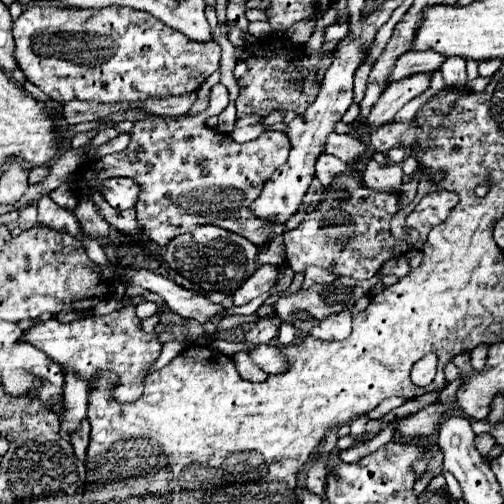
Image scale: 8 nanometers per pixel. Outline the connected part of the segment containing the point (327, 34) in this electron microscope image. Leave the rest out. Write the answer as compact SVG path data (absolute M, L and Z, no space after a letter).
M332 24L324 30L324 40L342 40L348 34L346 24Z

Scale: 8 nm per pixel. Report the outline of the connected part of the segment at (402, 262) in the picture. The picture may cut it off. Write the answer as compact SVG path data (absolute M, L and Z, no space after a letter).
M396 258L396 260L390 260L386 262L382 268L380 268L380 276L384 274L392 274L392 276L406 276L410 272L410 266L408 266L408 260L406 258Z

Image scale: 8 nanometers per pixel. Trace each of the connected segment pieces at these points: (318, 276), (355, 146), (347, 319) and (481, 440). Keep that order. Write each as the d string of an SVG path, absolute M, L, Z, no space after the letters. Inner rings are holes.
M308 266L306 272L304 272L304 281L301 286L302 289L307 289L313 284L321 284L321 280L334 280L336 276L330 272L330 270L322 269L318 266Z
M330 132L326 140L326 148L324 148L326 154L332 154L348 164L358 162L366 154L366 150L368 150L366 144L362 144L352 134L338 134L338 132Z
M340 312L322 320L316 328L310 330L310 336L318 340L344 340L350 336L350 330L352 330L352 314Z
M480 434L480 436L476 436L474 444L476 444L478 452L486 458L490 454L490 450L496 446L496 438L492 434Z

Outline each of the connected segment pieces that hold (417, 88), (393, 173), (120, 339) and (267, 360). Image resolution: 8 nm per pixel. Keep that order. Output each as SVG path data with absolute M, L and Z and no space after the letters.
M428 74L408 76L408 78L402 78L394 84L388 84L386 90L382 92L382 96L378 98L378 102L372 106L372 110L366 118L366 126L368 128L378 128L378 126L390 122L394 118L394 114L406 102L410 102L414 96L422 94L428 86L430 86L430 76Z
M368 158L366 168L362 172L366 186L382 192L382 190L392 190L392 192L400 192L402 186L402 168L398 164L388 164L388 166L380 166L374 158Z
M124 306L118 312L112 312L108 316L88 316L88 318L80 318L74 322L58 322L56 318L50 318L46 322L36 322L32 328L28 328L22 334L22 342L28 342L32 346L36 346L38 350L42 350L50 360L54 360L56 364L62 366L62 370L72 370L78 378L82 378L84 382L88 382L88 386L92 386L92 382L102 374L102 372L114 372L118 374L118 384L112 388L112 396L114 400L118 400L120 404L126 402L134 402L140 398L140 388L146 376L148 366L158 358L162 344L156 340L156 334L144 334L140 330L140 318L136 316L136 308L134 306Z
M256 344L256 346L250 346L246 350L246 354L266 372L266 374L278 374L278 372L284 372L286 370L286 360L284 356L278 352L278 348L274 346L268 346L268 344Z

